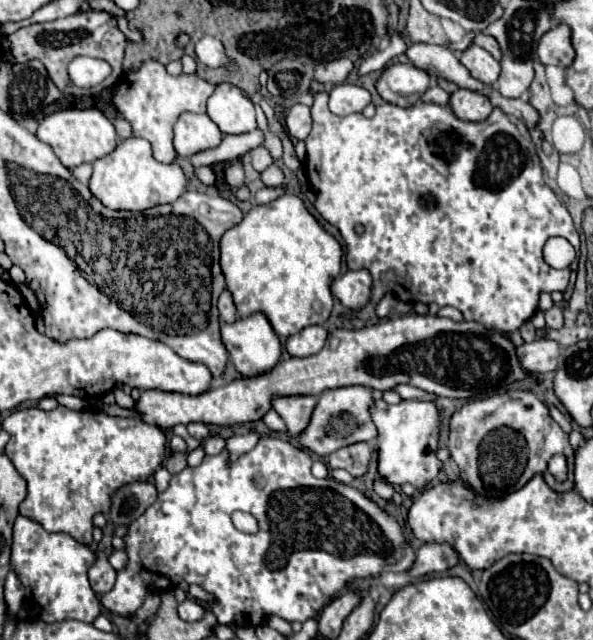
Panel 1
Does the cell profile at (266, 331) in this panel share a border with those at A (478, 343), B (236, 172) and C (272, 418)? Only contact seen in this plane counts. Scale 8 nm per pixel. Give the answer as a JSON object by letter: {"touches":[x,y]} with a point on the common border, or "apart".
{"A":{"touches":[260,373]},"B":"apart","C":"apart"}

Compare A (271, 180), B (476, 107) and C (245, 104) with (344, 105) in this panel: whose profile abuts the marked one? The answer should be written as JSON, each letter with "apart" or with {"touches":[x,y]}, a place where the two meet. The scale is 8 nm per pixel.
{"A":"apart","B":"apart","C":"apart"}

